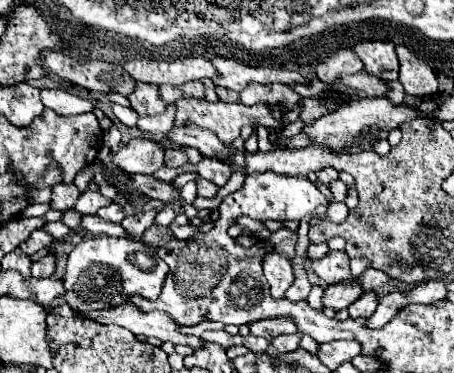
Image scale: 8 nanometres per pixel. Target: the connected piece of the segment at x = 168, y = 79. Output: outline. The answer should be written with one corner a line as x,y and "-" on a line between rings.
181,57
175,61
147,61
147,59
129,59
123,63
125,71
129,71
141,83
155,85
183,85
187,81
203,81
219,77
219,71
211,61
203,57

